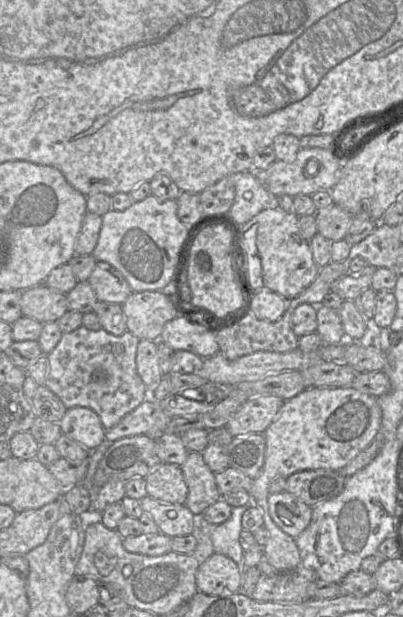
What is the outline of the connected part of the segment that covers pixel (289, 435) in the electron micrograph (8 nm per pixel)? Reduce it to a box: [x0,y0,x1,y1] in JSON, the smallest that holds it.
[249,386,381,572]

